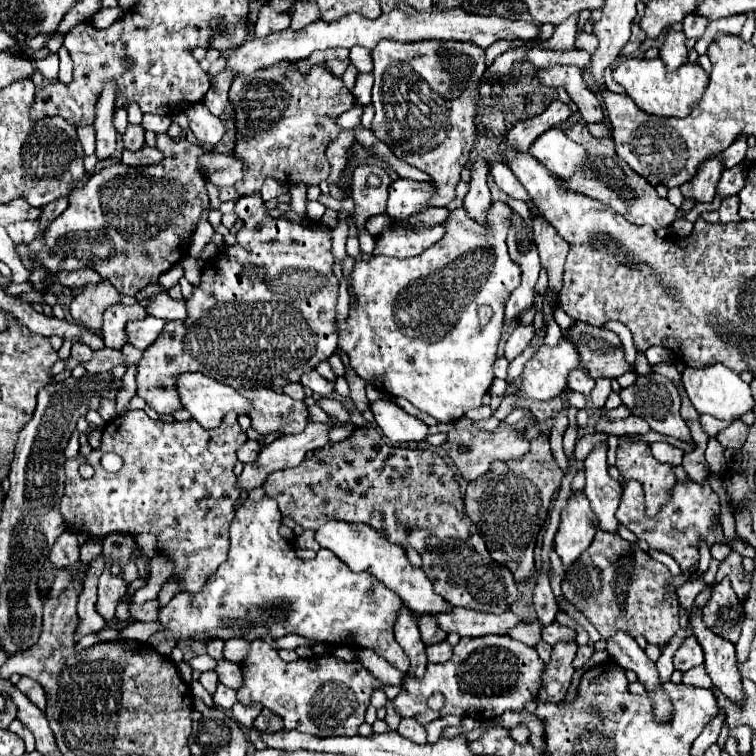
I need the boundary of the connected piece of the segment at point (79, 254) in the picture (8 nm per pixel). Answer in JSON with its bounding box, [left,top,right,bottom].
[15,139,209,295]

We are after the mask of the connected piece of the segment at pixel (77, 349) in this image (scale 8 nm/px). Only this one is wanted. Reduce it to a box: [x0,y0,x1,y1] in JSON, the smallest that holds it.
[71,343,93,363]

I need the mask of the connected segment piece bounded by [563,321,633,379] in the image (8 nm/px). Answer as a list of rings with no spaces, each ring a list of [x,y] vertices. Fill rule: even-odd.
[[[575,321],[573,327],[563,331],[563,337],[577,347],[581,365],[589,371],[591,379],[621,377],[633,367],[623,359],[623,345],[611,329],[593,327]]]

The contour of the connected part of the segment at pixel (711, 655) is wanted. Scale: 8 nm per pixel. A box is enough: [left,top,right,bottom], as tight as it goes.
[687,605,745,703]

